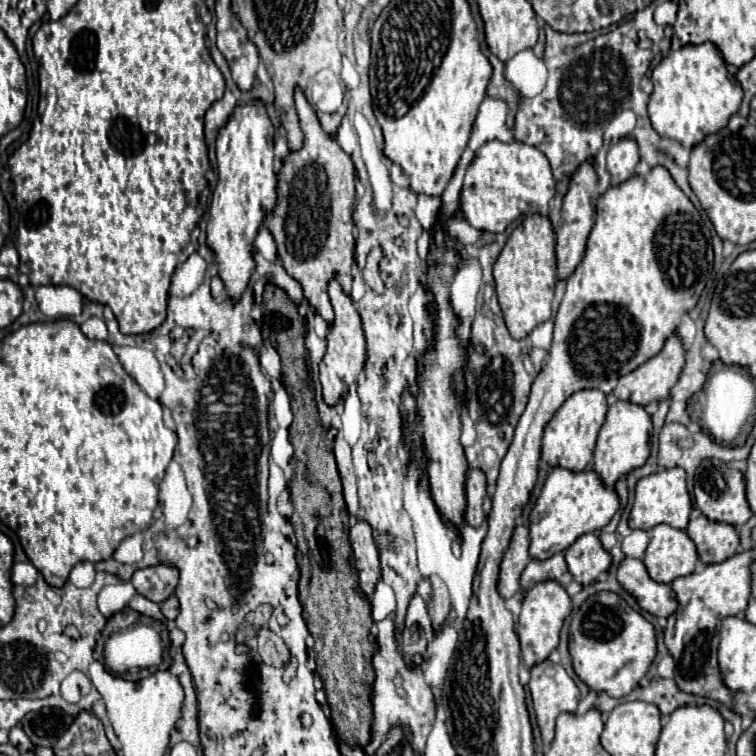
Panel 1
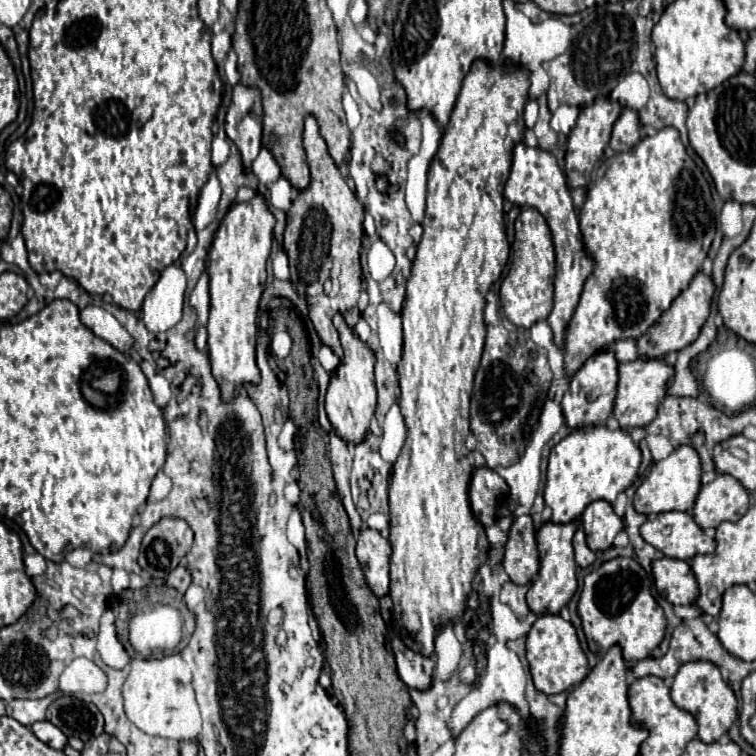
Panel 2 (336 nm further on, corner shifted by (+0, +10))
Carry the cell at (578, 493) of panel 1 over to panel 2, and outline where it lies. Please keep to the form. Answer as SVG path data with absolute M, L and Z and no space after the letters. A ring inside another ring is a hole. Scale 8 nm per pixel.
M603 425L593 429L579 429L561 439L549 455L547 483L543 491L545 505L553 511L551 523L571 523L575 521L589 503L603 499L615 503L615 497L623 493L641 465L641 451L627 431L611 431Z

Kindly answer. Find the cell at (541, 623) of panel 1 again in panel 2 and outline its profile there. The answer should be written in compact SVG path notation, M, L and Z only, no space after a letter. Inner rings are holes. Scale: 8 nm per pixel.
M577 521L567 525L547 523L537 533L537 549L539 549L539 573L533 581L531 589L527 591L527 605L529 609L541 617L543 613L559 613L575 595L577 591L577 577L575 577L575 559L573 559L573 533L577 529Z

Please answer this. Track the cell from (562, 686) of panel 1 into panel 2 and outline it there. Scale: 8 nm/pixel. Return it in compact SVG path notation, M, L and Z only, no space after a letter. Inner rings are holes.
M541 615L533 623L527 635L527 661L529 661L529 671L533 675L535 689L545 695L557 695L569 691L575 687L575 683L583 681L583 677L587 677L589 673L587 659L581 651L573 625L569 621L563 621L559 615Z

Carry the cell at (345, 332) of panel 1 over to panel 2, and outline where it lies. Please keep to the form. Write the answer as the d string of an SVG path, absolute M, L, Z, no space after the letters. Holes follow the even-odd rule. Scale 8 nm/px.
M335 313L333 325L339 331L345 355L343 355L339 367L331 373L331 381L329 381L327 395L325 395L325 411L327 411L327 417L333 425L333 429L337 431L337 435L343 437L349 445L355 445L369 431L369 421L371 421L371 417L375 413L375 407L377 407L377 391L375 391L375 377L373 377L375 353L343 321L341 313Z

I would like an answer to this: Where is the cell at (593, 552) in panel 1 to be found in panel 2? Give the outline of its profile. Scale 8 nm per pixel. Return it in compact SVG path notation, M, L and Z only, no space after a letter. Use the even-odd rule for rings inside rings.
M593 501L581 515L587 535L587 547L591 551L605 551L613 545L615 535L623 529L623 521L615 515L607 501Z

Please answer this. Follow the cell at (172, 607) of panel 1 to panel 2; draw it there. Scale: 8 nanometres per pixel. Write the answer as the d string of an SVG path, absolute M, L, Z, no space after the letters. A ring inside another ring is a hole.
M179 565L175 571L169 573L169 577L167 577L167 585L173 587L173 589L177 589L179 593L185 593L187 587L191 585L191 575L189 575L189 571L187 571L185 567Z

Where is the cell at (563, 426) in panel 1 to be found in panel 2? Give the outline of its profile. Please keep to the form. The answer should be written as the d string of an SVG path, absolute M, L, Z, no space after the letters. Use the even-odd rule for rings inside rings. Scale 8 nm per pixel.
M607 349L605 353L601 351L591 359L587 359L587 363L573 375L569 389L565 391L561 401L565 425L569 429L583 429L583 427L591 427L607 421L607 417L613 411L615 393L617 393L617 361L613 351Z

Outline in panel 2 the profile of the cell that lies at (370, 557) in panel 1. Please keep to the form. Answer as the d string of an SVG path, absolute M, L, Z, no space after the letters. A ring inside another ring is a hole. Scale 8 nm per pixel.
M363 527L357 539L357 559L375 597L389 593L389 555L389 541L379 531Z

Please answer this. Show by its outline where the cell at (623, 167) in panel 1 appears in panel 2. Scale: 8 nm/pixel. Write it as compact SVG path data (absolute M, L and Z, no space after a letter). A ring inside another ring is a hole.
M623 109L621 117L613 125L609 147L617 153L623 153L627 149L633 149L639 141L641 141L641 125L639 125L637 111Z

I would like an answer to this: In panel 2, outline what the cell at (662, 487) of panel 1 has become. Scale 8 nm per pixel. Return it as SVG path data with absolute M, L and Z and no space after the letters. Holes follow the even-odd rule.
M681 445L667 459L661 459L651 467L647 479L635 491L635 501L633 501L635 511L643 515L663 513L663 511L691 511L701 487L699 479L701 479L699 455L689 445Z

